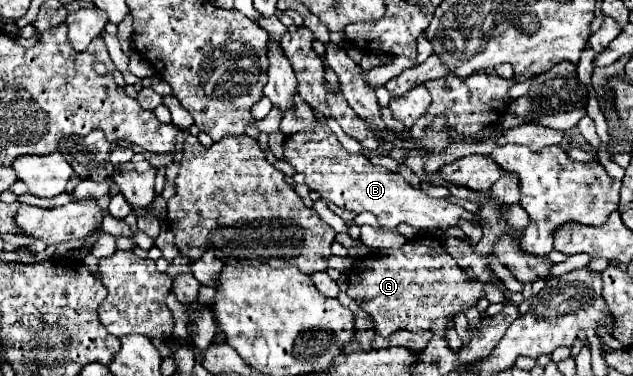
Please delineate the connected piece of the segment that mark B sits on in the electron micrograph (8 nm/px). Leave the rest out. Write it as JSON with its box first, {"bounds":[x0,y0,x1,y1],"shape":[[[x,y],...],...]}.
{"bounds":[286,123,484,229],"shape":[[[324,123],[288,137],[292,137],[286,145],[288,163],[298,173],[306,175],[306,185],[312,191],[320,193],[322,199],[338,205],[340,209],[354,213],[370,211],[378,217],[378,223],[388,229],[394,229],[400,223],[412,225],[416,229],[450,229],[458,227],[460,221],[484,225],[484,219],[478,213],[470,213],[448,199],[432,199],[424,191],[414,189],[408,181],[404,181],[400,173],[390,173],[378,165],[372,165],[364,155],[348,153]]]}

